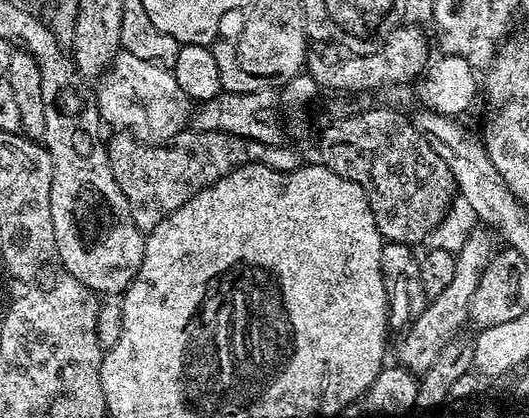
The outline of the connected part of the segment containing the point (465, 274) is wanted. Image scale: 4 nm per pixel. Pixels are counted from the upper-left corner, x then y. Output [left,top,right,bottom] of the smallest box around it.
[396,229,497,376]

